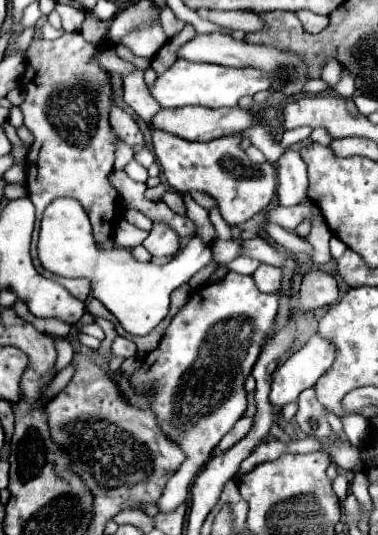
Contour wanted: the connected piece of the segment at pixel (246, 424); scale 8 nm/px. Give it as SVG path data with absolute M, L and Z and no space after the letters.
M241 417L235 425L233 425L233 429L221 439L221 443L219 443L219 451L227 451L227 449L231 449L239 439L243 439L245 435L247 435L247 431L251 429L251 423L253 423L253 419L251 417Z

